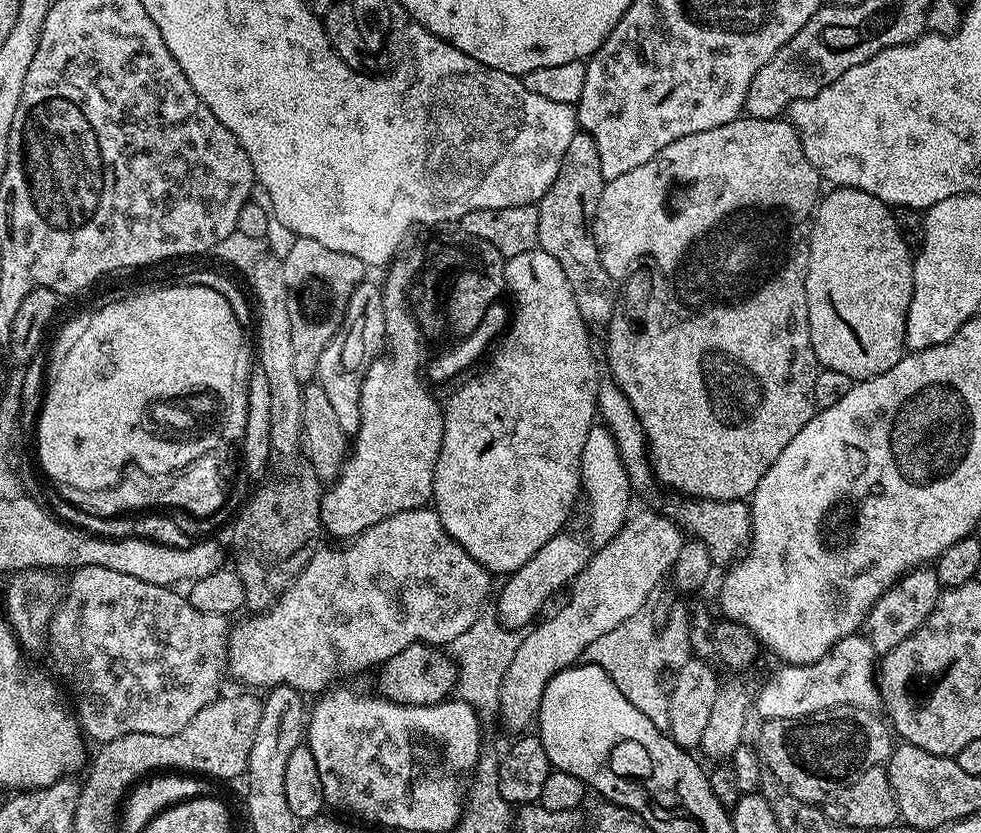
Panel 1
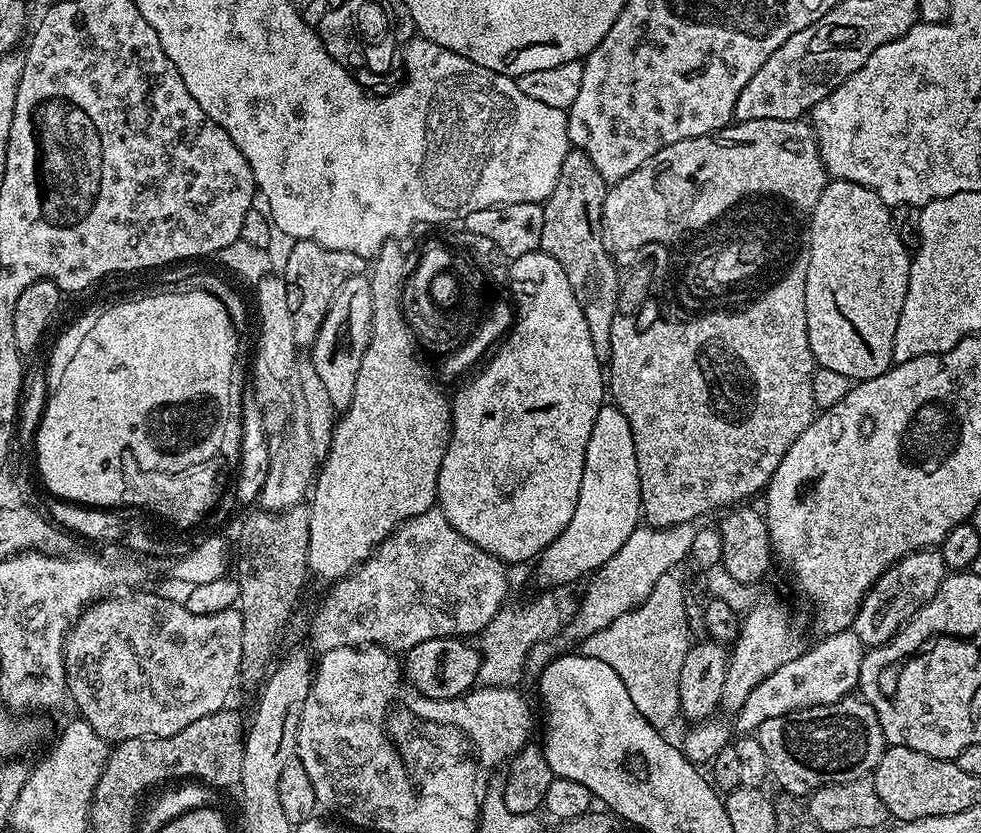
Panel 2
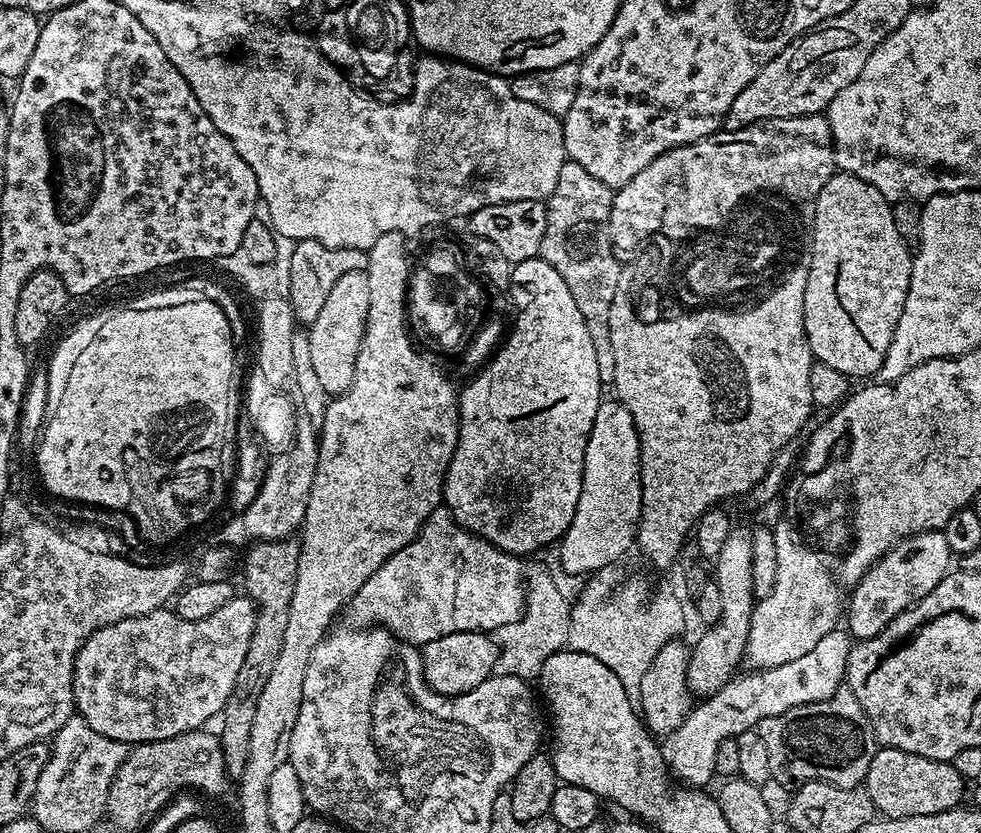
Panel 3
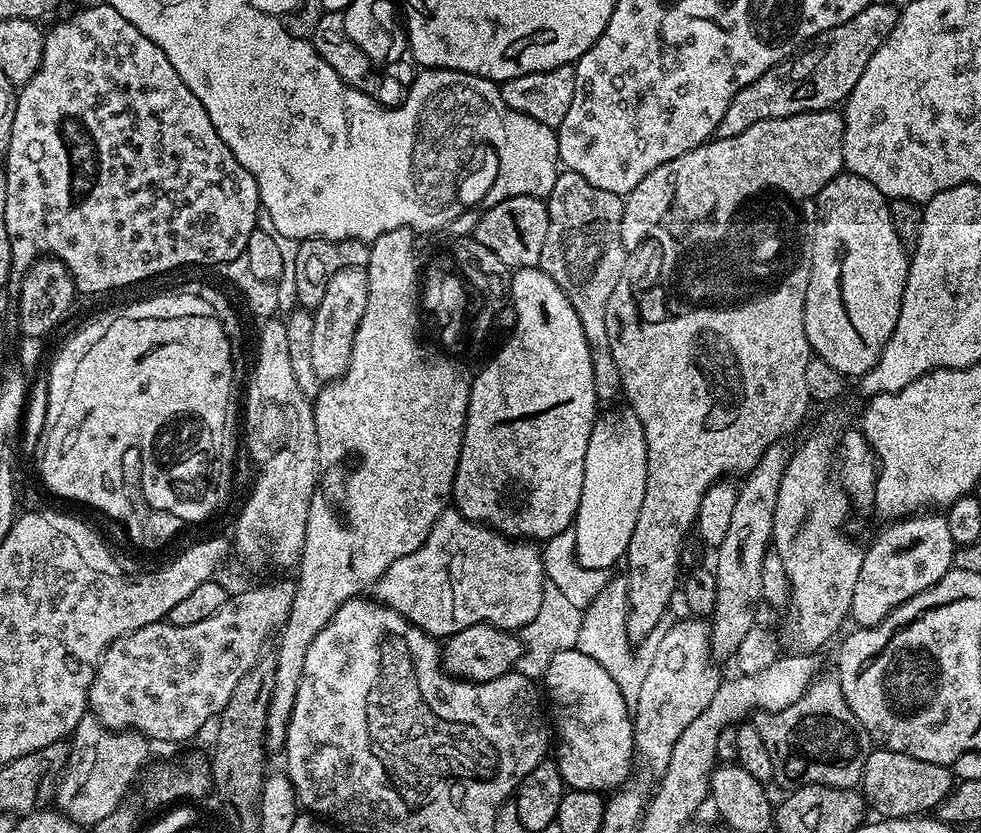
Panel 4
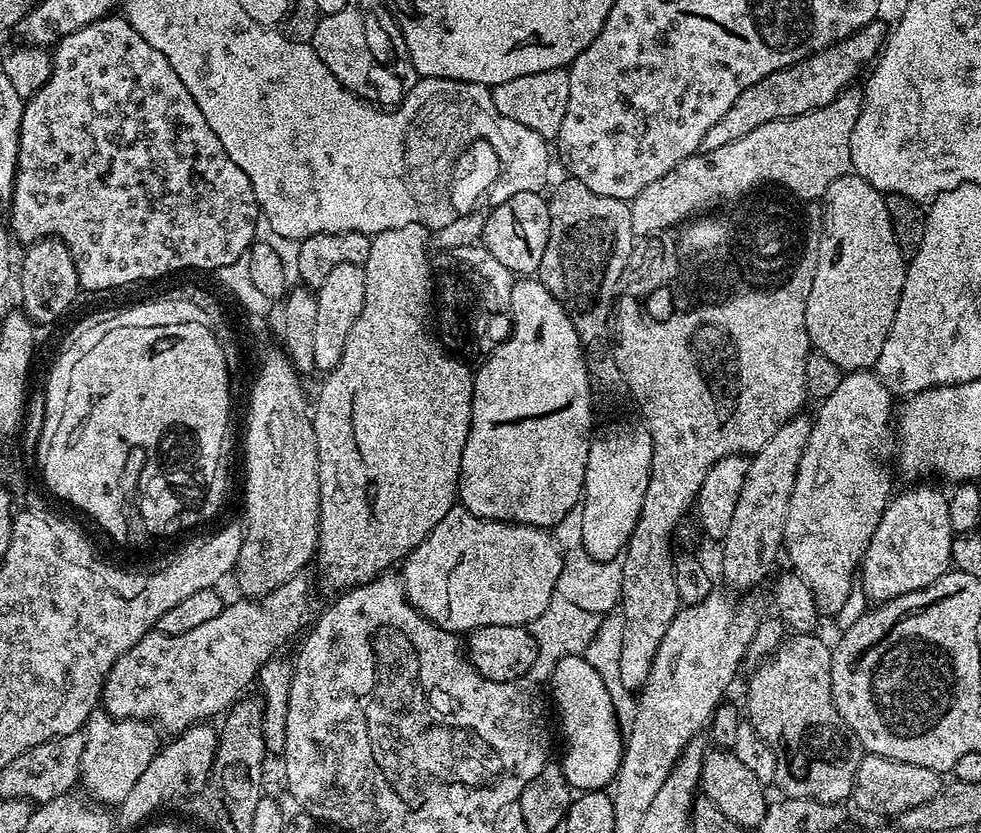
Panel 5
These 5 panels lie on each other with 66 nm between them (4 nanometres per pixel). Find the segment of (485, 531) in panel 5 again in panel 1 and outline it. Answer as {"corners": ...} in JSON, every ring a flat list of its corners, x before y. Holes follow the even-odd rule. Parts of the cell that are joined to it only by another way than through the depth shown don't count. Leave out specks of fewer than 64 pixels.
{"corners":[[425,506,406,510,370,526,365,532,345,543,340,548,320,548,317,552,313,551,308,557,308,564,296,576,296,581,282,593,276,600,276,603,268,609,267,612,249,615,249,620,244,620,240,625,233,627,228,633,228,667,227,671,236,680,241,680,244,684,257,684,263,690,277,688,280,684,286,684,291,688,297,688,301,694,316,692,320,694,333,683,332,680,339,672,358,672,362,668,375,669,384,661,394,658,398,650,406,650,406,646,411,644,430,644,433,646,451,646,454,638,458,634,463,634,465,630,470,630,474,622,485,611,484,603,488,600,488,580,490,574,442,526,438,518,435,507]]}

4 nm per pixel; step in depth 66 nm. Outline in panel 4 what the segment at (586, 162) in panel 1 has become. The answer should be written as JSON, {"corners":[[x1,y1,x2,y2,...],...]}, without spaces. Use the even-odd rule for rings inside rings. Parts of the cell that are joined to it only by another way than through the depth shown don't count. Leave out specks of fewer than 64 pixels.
{"corners":[[564,170,557,175,546,203,550,230,546,230,538,267,558,282,562,294,570,298,578,322,582,322,582,334,586,334,592,355,597,401,612,400,621,395,622,389,618,366,610,350,610,334,606,334,606,301,624,268,626,249,620,238,624,200,618,194,610,194,610,190,590,186,582,174]]}

